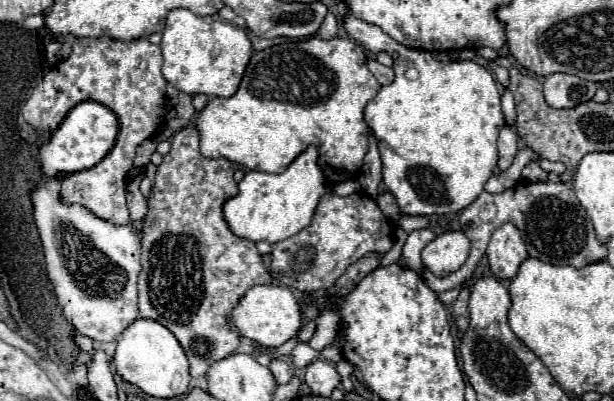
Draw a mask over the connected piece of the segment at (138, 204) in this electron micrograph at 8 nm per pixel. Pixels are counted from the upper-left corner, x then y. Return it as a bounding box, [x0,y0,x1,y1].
[127,177,147,219]

